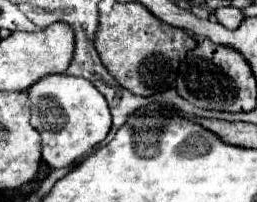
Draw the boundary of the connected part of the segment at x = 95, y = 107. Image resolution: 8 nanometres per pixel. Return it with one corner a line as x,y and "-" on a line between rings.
52,73
36,81
28,93
30,123
42,137
42,159
54,167
70,167
92,151
110,131
110,111
104,95
84,77

